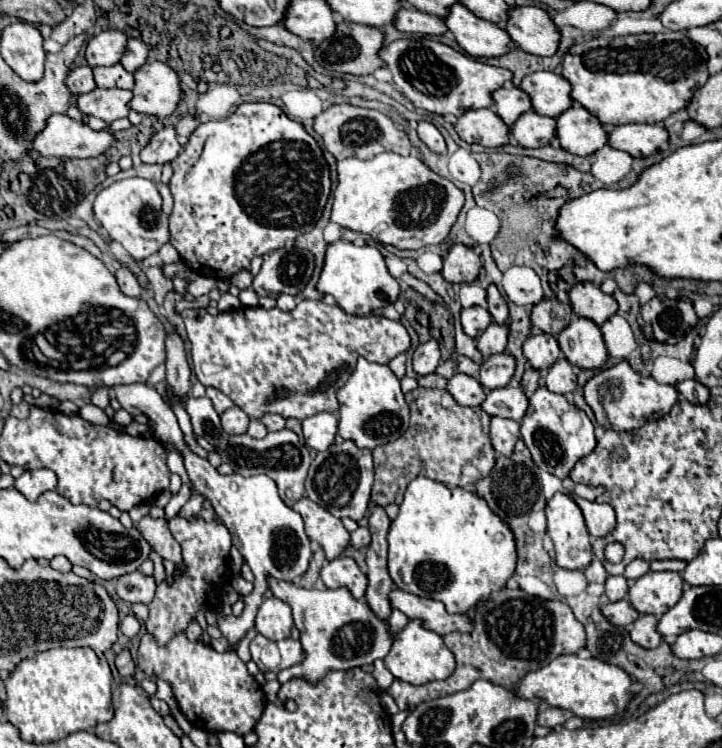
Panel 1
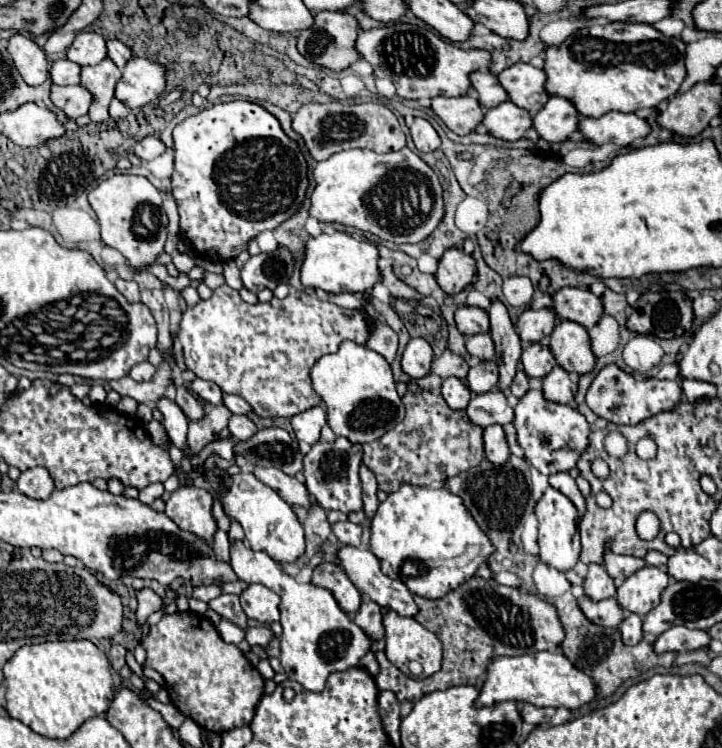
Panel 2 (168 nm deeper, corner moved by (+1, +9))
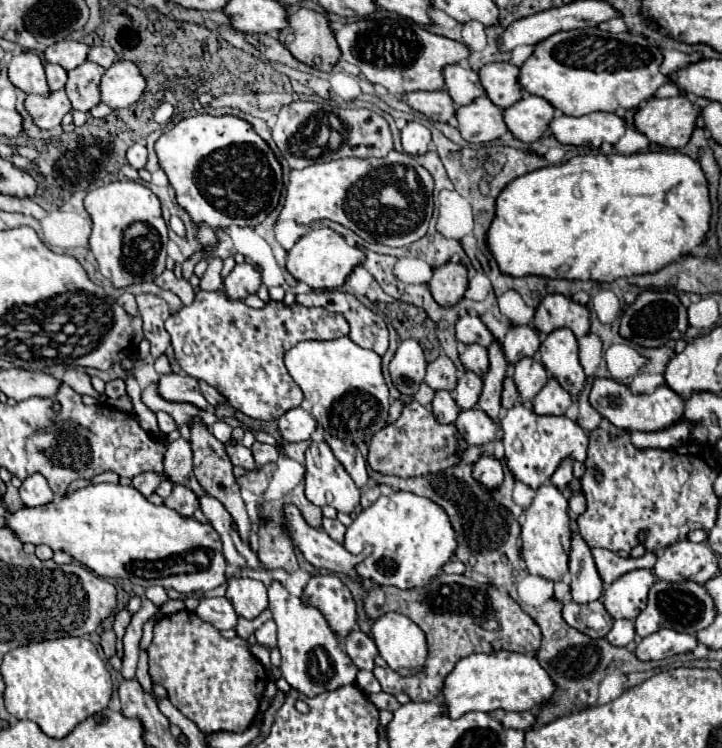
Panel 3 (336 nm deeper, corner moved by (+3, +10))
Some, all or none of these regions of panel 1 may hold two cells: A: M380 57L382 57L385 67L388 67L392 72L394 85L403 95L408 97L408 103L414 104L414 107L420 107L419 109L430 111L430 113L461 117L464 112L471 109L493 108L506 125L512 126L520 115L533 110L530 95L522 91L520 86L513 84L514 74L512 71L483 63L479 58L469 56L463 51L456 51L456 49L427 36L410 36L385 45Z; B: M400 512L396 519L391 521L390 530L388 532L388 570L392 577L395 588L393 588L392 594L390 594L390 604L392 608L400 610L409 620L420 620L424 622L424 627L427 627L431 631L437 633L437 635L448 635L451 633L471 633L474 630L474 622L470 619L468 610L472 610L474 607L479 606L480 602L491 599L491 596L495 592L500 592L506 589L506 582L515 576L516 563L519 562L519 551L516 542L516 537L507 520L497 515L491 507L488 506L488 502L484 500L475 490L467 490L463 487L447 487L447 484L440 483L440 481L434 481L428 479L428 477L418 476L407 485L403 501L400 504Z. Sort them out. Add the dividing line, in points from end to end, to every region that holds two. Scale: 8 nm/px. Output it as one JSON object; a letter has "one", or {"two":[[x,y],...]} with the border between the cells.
{"A":{"two":[[511,82],[504,84],[492,95],[494,100],[493,107]]},"B":{"two":[[396,587],[420,596],[436,598],[451,613],[459,612],[466,614]]}}

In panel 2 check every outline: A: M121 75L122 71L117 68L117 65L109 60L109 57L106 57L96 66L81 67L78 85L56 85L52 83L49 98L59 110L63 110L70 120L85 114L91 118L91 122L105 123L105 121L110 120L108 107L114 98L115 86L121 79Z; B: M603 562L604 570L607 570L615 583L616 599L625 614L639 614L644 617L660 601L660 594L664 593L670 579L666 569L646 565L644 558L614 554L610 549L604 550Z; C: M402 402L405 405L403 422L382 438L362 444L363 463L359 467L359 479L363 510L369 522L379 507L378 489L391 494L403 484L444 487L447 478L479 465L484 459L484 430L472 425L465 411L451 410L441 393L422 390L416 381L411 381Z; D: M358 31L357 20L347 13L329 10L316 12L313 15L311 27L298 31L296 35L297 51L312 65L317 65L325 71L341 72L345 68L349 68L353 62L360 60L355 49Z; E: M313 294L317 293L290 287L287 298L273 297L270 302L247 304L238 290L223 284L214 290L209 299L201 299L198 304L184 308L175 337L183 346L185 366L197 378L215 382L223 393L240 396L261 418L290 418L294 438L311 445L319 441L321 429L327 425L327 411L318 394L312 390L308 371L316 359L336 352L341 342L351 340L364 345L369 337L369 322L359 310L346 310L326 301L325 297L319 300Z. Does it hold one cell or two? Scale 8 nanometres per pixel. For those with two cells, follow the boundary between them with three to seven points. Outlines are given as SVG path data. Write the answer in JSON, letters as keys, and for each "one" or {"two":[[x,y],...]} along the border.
{"A":{"two":[[78,85],[81,85],[92,98],[86,114]]},"B":{"two":[[645,566],[637,569],[616,587]]},"C":{"two":[[363,462],[376,479],[378,488]]},"D":"one","E":{"two":[[320,404],[309,407],[290,418]]}}

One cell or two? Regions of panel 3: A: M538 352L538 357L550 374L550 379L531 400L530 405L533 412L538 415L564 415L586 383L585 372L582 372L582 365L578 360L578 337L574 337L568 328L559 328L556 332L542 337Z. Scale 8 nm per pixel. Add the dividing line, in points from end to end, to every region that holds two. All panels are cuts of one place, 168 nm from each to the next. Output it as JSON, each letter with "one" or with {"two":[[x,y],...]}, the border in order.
{"A":{"two":[[550,376],[562,388],[574,398]]}}

